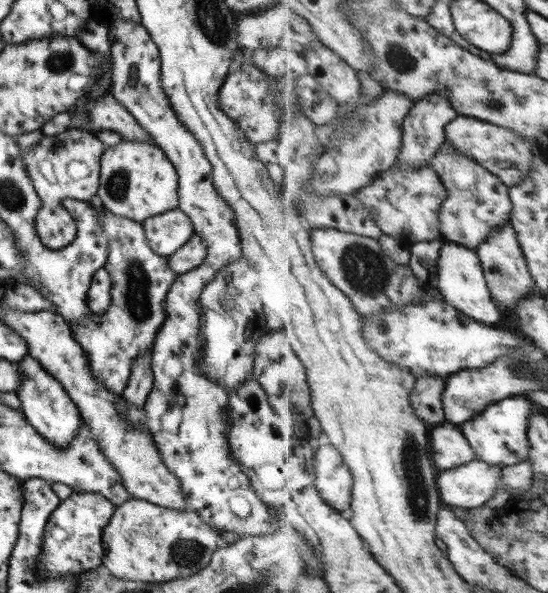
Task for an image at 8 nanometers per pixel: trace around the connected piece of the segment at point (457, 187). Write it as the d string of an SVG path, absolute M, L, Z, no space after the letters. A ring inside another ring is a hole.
M444 141L430 166L437 171L448 190L448 199L440 215L440 229L445 241L459 243L476 251L494 232L510 222L514 210L510 187L478 161L465 156L453 144Z

